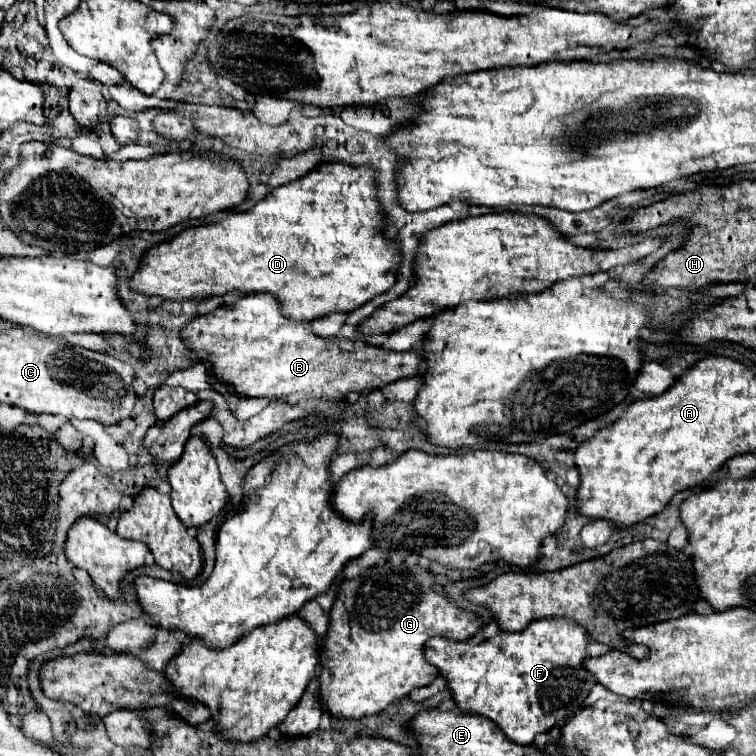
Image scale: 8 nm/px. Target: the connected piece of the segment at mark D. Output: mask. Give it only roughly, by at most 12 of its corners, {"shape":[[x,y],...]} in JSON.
{"shape":[[320,163],[150,247],[130,289],[270,293],[314,321],[388,291],[374,171]]}

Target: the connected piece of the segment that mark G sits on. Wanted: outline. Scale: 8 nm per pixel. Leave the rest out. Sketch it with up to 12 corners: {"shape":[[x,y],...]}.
{"shape":[[422,567],[340,585],[320,639],[322,707],[384,711],[438,671],[430,637],[480,629]]}

